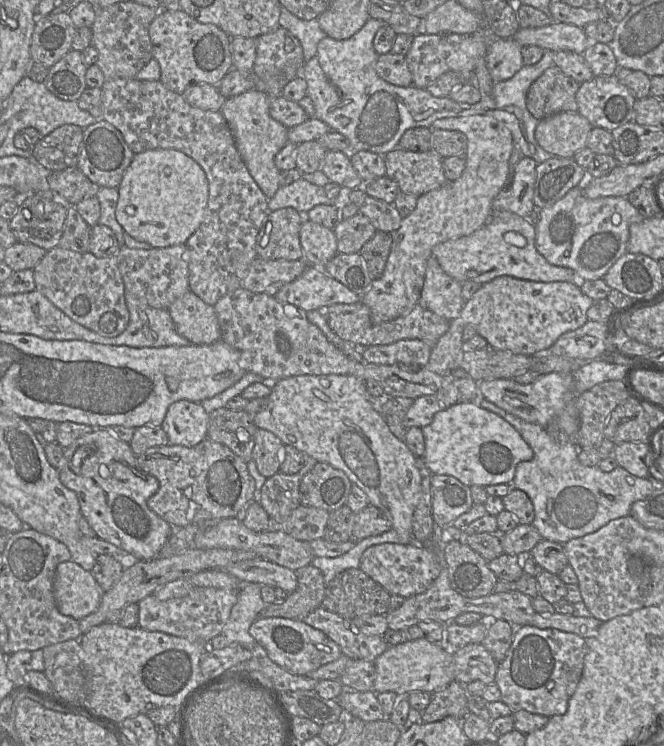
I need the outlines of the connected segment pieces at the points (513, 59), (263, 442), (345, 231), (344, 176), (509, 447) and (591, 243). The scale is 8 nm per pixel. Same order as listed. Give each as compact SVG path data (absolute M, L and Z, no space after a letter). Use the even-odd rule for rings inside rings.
M513 38L491 40L486 66L494 83L511 78L524 66L522 48Z
M257 429L252 459L257 465L259 473L270 478L280 471L281 456L285 445L272 432Z
M361 213L340 221L333 230L339 254L359 253L377 231L370 220Z
M327 150L321 171L342 189L353 190L363 186L363 180L351 163L350 153Z
M472 402L436 413L431 423L421 429L425 442L422 459L427 472L452 476L469 487L509 484L517 464L533 458L533 450L511 424Z
M578 185L553 205L537 210L536 249L550 264L574 270L578 281L600 279L627 253L630 225L642 219L627 197L589 199Z

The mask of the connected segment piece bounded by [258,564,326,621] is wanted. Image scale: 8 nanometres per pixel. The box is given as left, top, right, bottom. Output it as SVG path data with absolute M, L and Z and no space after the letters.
M310 565L296 571L297 587L284 602L267 604L258 618L301 620L319 608L325 596L326 584L319 569Z

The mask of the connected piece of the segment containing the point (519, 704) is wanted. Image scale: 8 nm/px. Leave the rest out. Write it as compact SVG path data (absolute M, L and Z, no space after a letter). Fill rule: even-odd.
M531 625L515 628L512 644L505 659L498 665L495 677L495 683L501 692L501 701L513 712L526 710L548 718L563 715L567 711L568 702L583 672L584 657L587 652L585 639L577 634L555 628L541 629Z

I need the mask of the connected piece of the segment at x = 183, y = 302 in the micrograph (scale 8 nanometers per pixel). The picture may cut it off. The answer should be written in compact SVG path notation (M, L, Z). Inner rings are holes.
M191 290L176 299L168 312L175 324L177 332L193 345L209 345L221 339L221 329L214 307L206 304Z

